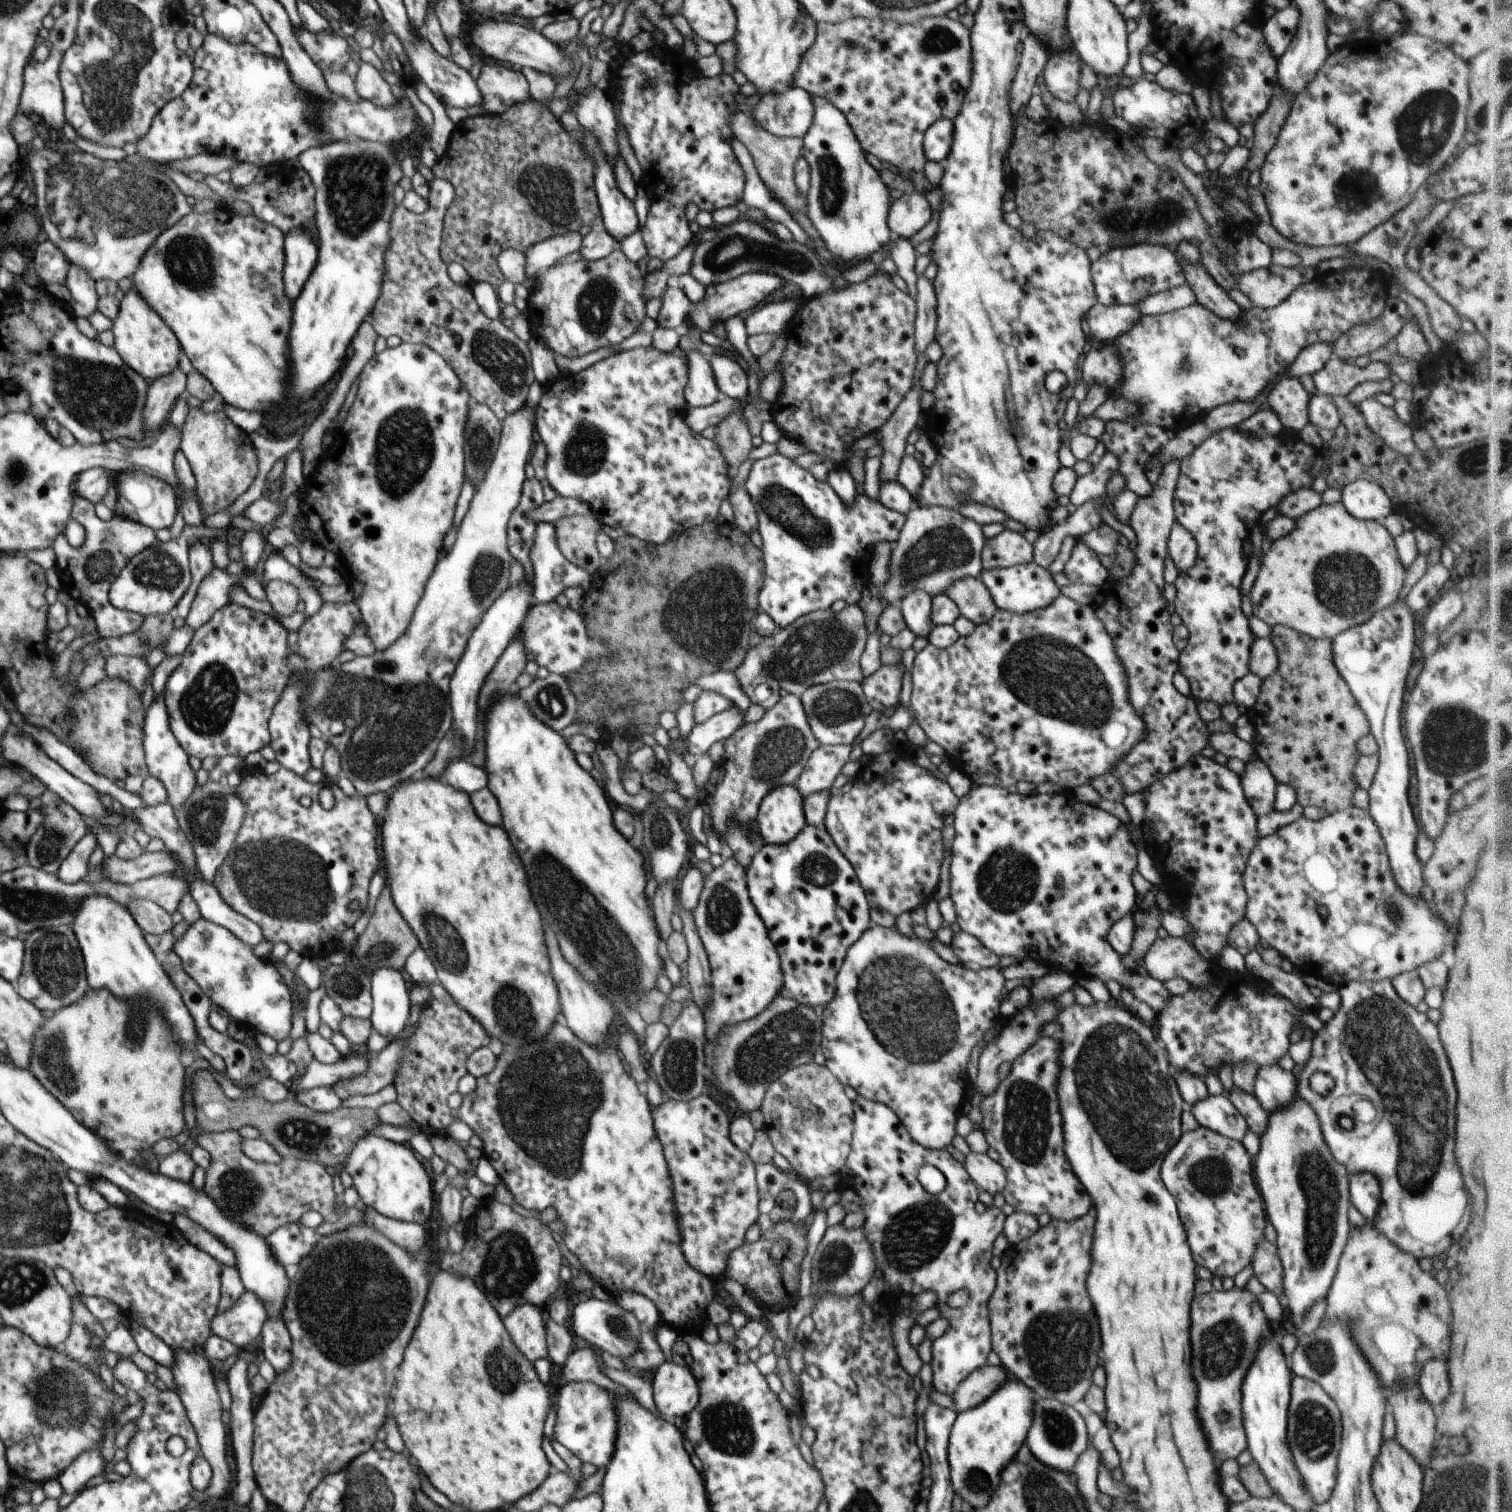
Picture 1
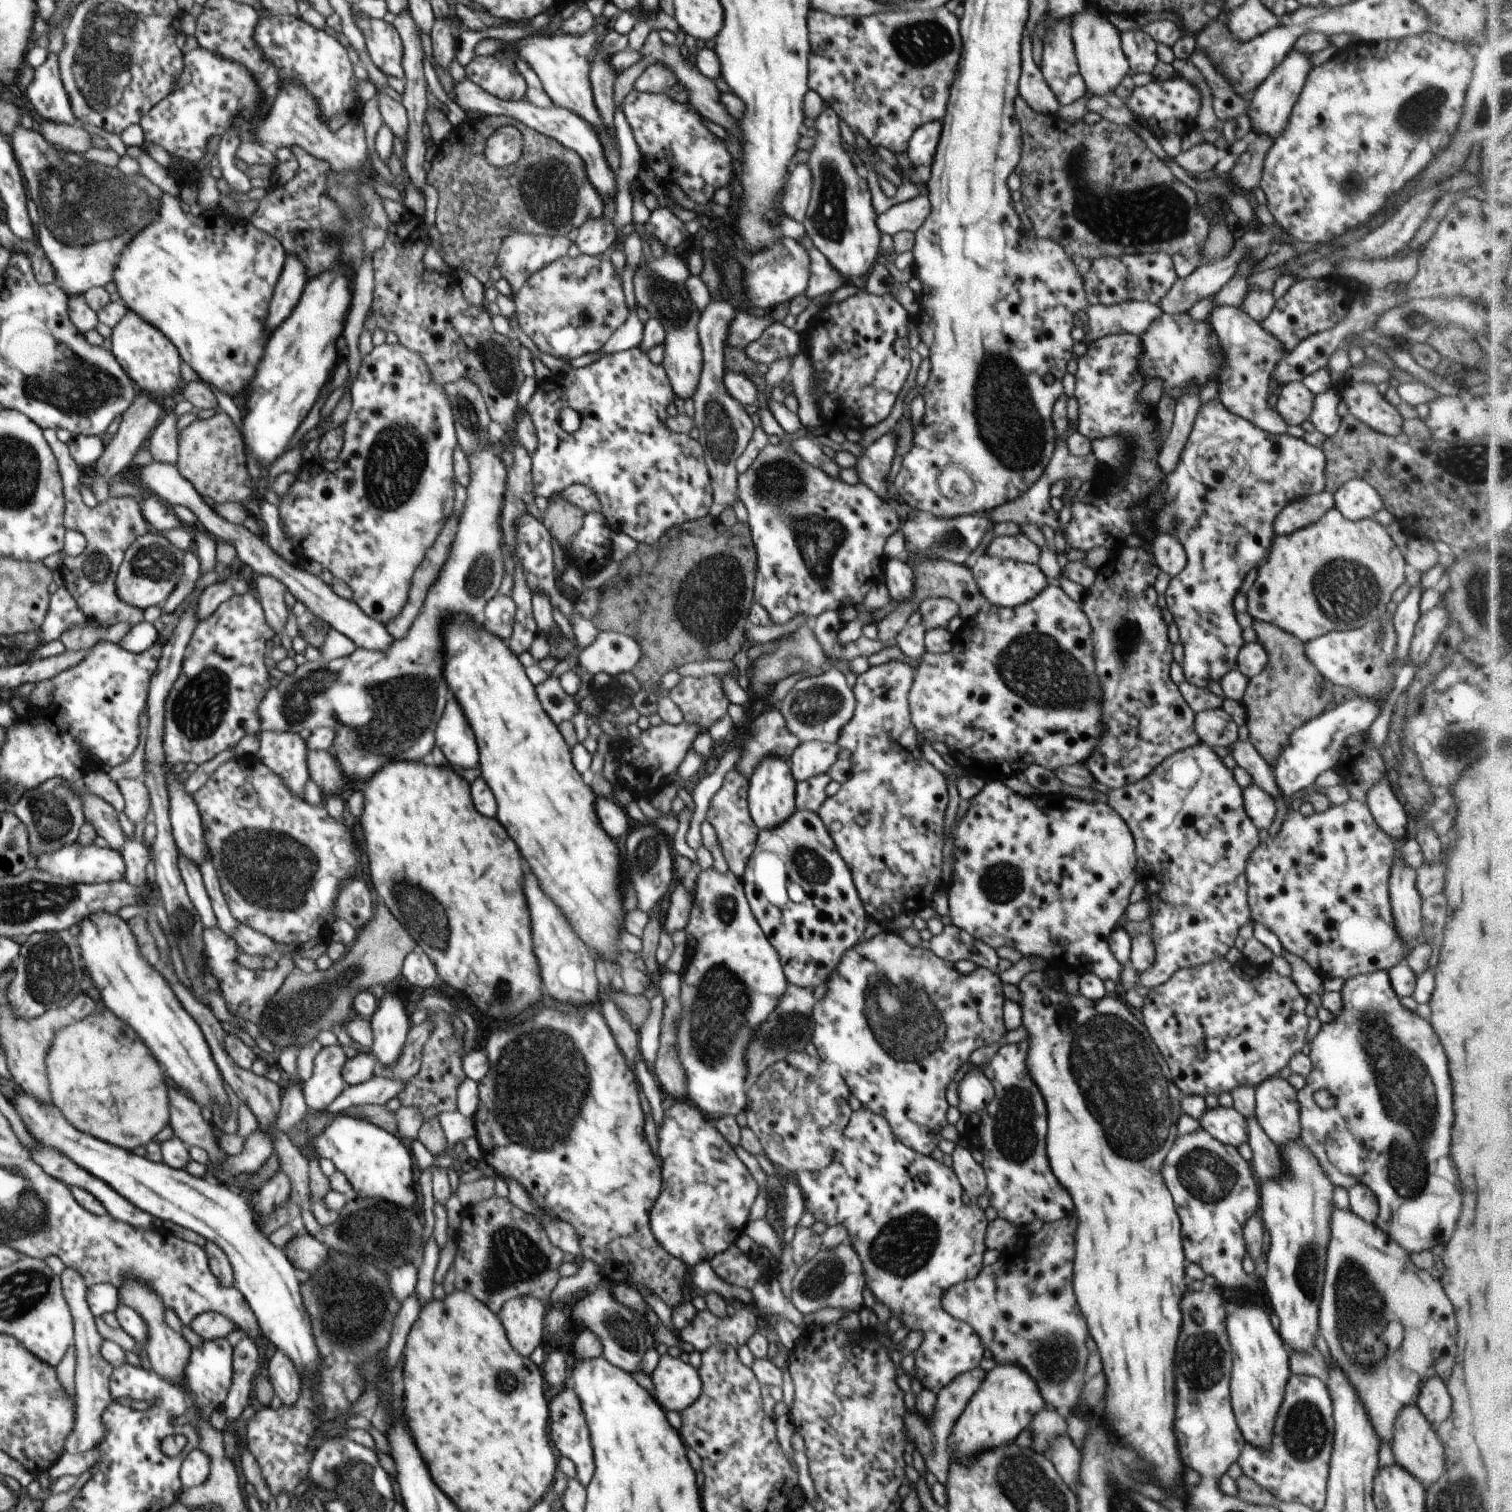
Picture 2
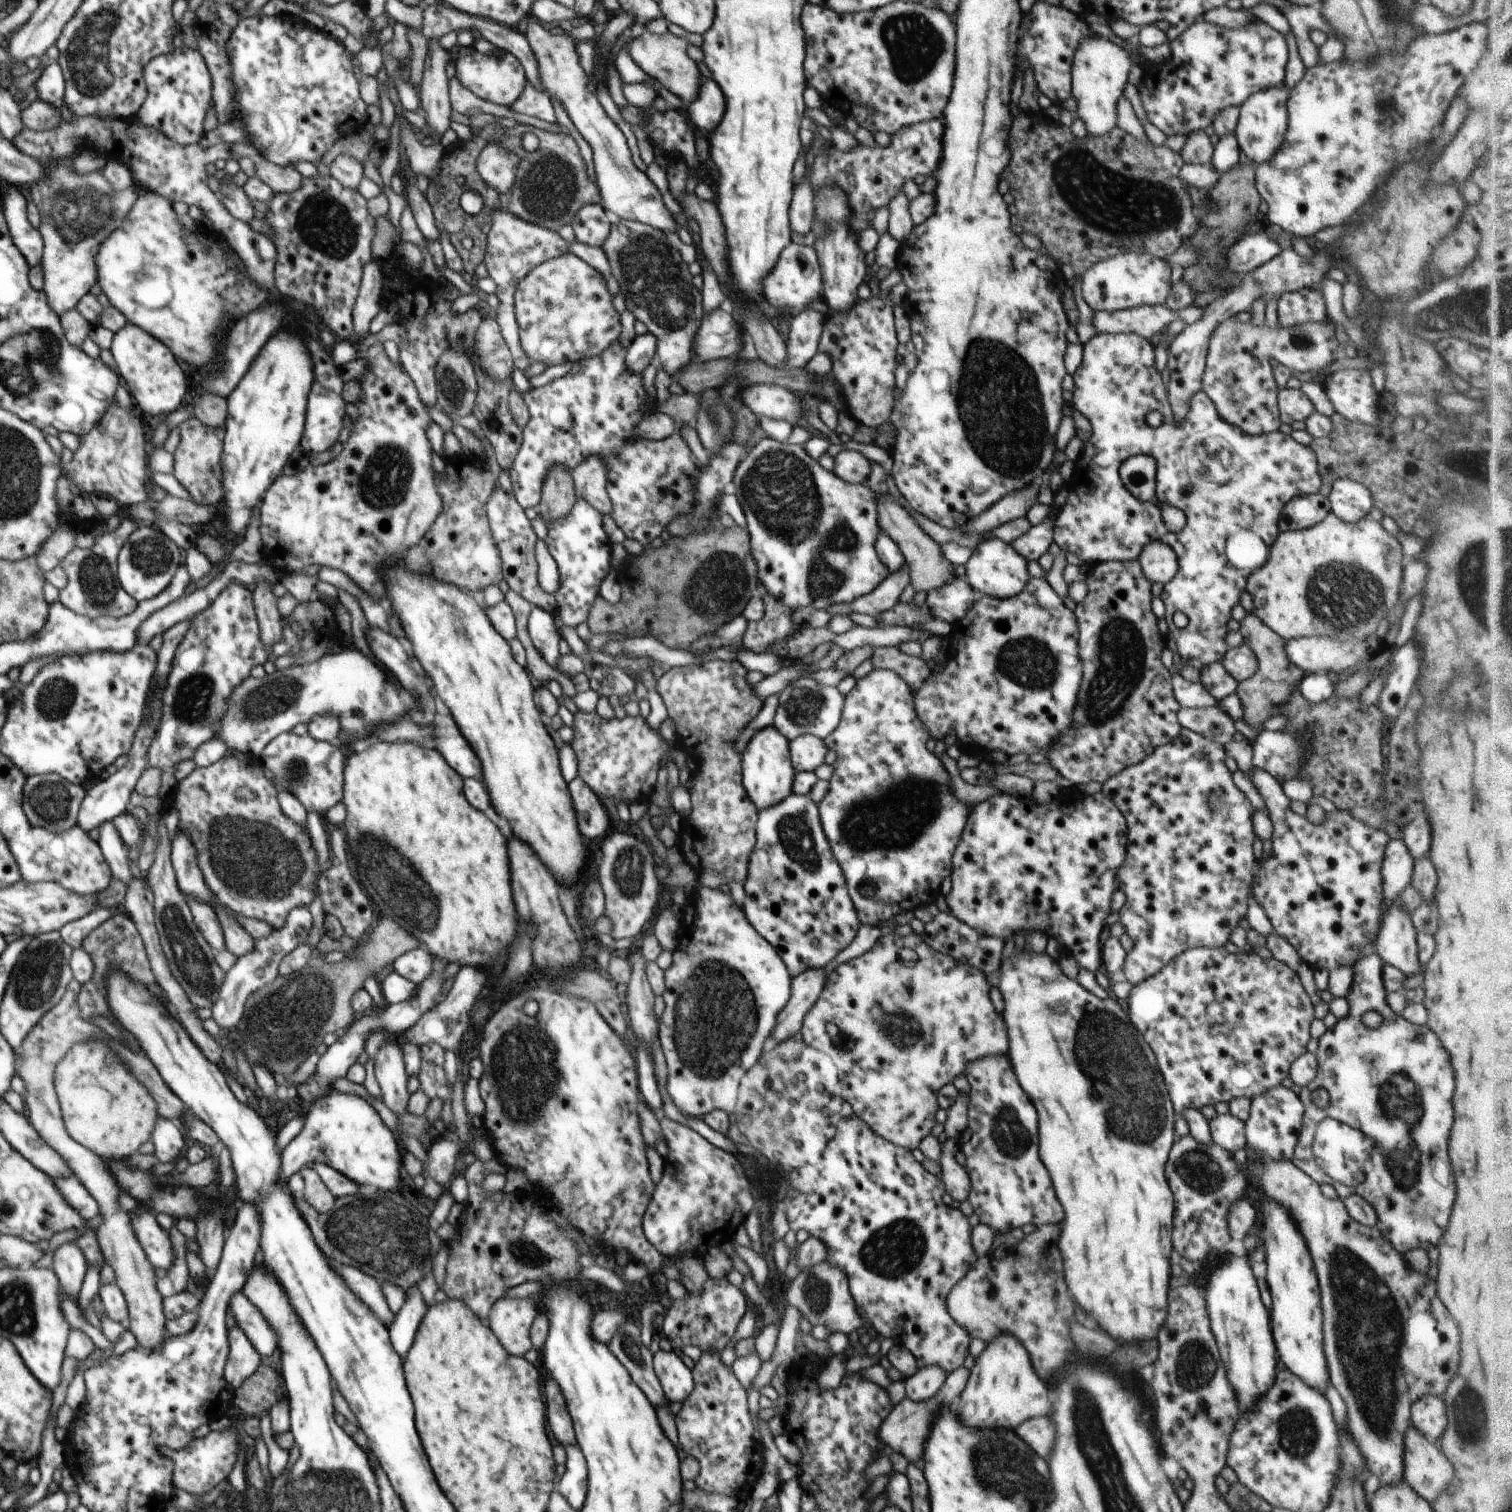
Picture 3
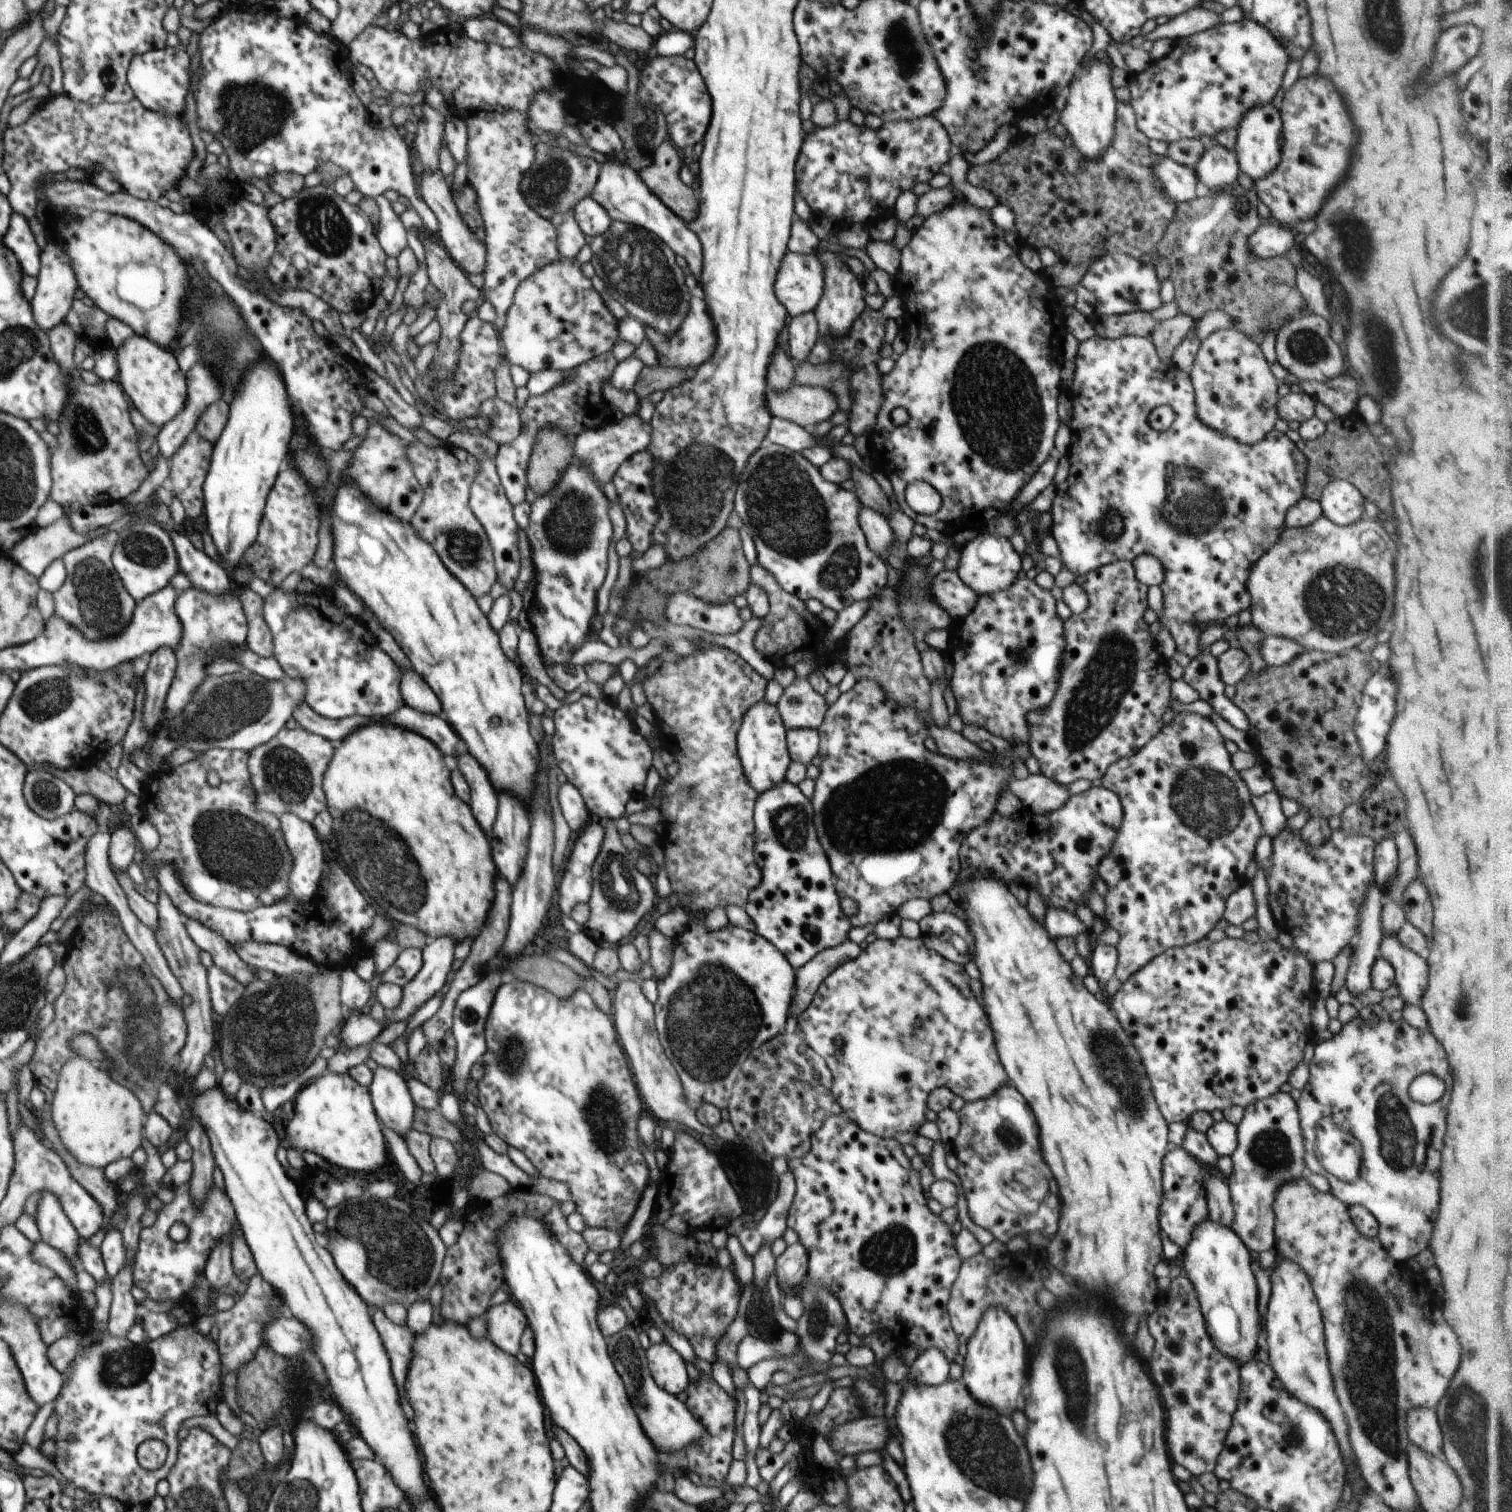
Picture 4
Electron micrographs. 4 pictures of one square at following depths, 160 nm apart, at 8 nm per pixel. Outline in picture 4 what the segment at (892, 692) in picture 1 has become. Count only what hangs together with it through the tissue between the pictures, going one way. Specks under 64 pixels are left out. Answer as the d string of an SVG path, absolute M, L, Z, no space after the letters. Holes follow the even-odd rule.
M866 677L858 679L849 691L842 693L838 700L828 707L823 723L817 728L817 731L819 732L818 755L822 756L823 760L819 766L820 775L815 778L815 791L810 799L814 809L814 826L820 844L824 847L825 852L828 852L828 860L836 878L835 885L839 897L848 896L858 904L857 914L849 918L852 926L876 925L882 919L896 914L899 906L902 906L902 903L907 900L926 899L931 901L938 894L946 894L954 886L958 872L960 872L958 850L960 850L961 841L971 830L984 824L992 814L996 813L995 808L1000 792L1008 790L1007 782L1010 777L1014 777L1011 761L996 753L993 754L992 759L962 762L958 759L952 760L952 758L944 757L939 752L929 751L925 747L924 741L930 731L922 711L914 705L907 707L897 705L890 697L887 697L879 682L874 682Z

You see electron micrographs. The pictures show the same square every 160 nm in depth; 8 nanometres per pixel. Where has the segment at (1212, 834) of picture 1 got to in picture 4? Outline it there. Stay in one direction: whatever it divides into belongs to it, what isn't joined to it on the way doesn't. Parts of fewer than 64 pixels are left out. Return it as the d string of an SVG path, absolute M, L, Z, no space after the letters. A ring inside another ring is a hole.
M1178 713L1171 724L1165 724L1162 730L1130 758L1121 758L1113 762L1102 777L1102 787L1111 790L1121 800L1124 818L1122 819L1119 833L1106 857L1100 861L1098 874L1107 884L1108 892L1105 899L1105 915L1108 924L1120 935L1116 948L1118 951L1117 967L1115 974L1120 982L1126 982L1135 972L1147 965L1155 956L1165 950L1183 947L1206 939L1206 935L1224 922L1225 904L1227 898L1239 888L1250 884L1246 877L1246 867L1250 860L1255 858L1255 848L1260 836L1264 834L1263 826L1258 814L1252 806L1252 795L1246 783L1241 779L1239 772L1234 770L1231 755L1224 747L1225 740L1209 717L1199 714Z

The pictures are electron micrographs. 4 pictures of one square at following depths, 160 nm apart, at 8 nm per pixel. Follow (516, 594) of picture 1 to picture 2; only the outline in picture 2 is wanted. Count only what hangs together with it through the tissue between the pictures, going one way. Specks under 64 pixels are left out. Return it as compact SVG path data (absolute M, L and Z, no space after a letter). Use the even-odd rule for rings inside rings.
M498 594L487 602L484 612L484 630L490 634L508 640L513 633L513 624L516 616L516 605L514 599L508 595ZM454 698L448 700L444 716L438 722L435 730L435 744L454 766L462 766L462 768L478 766L478 748L476 748L474 732L460 704Z

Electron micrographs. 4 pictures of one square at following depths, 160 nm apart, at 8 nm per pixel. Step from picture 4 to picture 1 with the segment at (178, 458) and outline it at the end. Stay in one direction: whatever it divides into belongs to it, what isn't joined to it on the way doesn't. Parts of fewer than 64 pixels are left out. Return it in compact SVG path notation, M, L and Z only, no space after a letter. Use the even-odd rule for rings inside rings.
M200 407L190 408L181 426L179 450L188 459L196 477L197 495L204 518L226 510L254 482L258 474L257 454L248 444L248 436L222 411L207 413Z

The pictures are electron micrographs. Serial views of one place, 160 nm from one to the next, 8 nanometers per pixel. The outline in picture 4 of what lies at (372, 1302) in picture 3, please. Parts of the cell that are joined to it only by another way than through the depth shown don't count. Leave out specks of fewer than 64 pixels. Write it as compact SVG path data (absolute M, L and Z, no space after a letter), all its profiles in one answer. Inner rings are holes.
M382 1307L374 1312L374 1324L378 1326L378 1332L384 1340L384 1346L388 1346L388 1356L392 1358L392 1372L396 1378L396 1384L400 1386L400 1402L404 1402L404 1412L408 1418L412 1418L412 1406L408 1406L408 1400L404 1398L404 1378L408 1372L410 1358L413 1353L415 1334L404 1325L388 1322L389 1318L384 1314Z

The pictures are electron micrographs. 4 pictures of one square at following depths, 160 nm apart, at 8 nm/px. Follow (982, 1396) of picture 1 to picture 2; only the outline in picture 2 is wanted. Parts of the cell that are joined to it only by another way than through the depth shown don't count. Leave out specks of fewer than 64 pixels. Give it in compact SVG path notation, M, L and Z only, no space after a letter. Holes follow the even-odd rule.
M978 1366L971 1371L959 1374L958 1377L954 1377L954 1380L937 1394L935 1413L932 1418L925 1419L916 1412L907 1413L904 1417L905 1427L907 1428L906 1432L909 1434L909 1442L911 1442L910 1438L916 1442L916 1447L922 1454L922 1458L924 1458L926 1469L930 1470L936 1476L938 1482L943 1485L948 1483L951 1467L952 1456L949 1438L952 1427L958 1420L958 1417L964 1412L966 1405L975 1395L975 1392L979 1390L986 1375L987 1372Z

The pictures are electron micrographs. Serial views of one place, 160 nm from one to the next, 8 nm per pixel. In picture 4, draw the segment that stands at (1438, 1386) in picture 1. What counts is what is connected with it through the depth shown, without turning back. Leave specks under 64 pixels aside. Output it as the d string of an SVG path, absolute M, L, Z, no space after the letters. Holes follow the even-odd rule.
M1414 1407L1407 1412L1407 1433L1410 1442L1417 1444L1424 1452L1437 1457L1443 1456L1443 1434L1433 1408Z

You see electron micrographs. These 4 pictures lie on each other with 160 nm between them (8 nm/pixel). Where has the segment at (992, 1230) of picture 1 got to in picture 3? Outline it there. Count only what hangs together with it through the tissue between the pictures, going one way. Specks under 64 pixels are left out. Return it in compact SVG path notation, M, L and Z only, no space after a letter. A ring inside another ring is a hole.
M848 1116L844 1122L840 1122L840 1130L834 1136L834 1140L828 1141L826 1152L816 1164L809 1164L793 1169L789 1172L791 1188L785 1197L781 1199L780 1206L787 1214L790 1228L795 1231L800 1229L808 1231L812 1237L821 1238L828 1247L827 1260L830 1264L839 1266L848 1276L849 1289L857 1306L857 1311L864 1319L864 1316L872 1323L872 1326L882 1334L884 1338L896 1338L901 1341L917 1360L918 1370L924 1367L937 1366L949 1375L956 1369L963 1366L968 1353L968 1345L971 1336L965 1328L954 1322L951 1314L947 1311L947 1296L952 1287L976 1264L977 1254L973 1249L971 1232L973 1227L968 1223L966 1217L959 1208L950 1208L944 1202L945 1184L944 1181L928 1172L921 1162L918 1162L912 1155L912 1151L895 1145L893 1142L876 1134L868 1123L862 1122L858 1116Z

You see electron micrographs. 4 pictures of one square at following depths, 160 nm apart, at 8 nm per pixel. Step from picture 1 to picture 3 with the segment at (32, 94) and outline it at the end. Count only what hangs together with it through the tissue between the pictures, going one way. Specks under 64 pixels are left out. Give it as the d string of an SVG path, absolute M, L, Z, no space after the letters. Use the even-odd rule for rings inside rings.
M59 63L45 64L44 70L33 83L33 86L37 98L43 100L44 103L50 104L59 111L64 106L66 102L66 79Z

